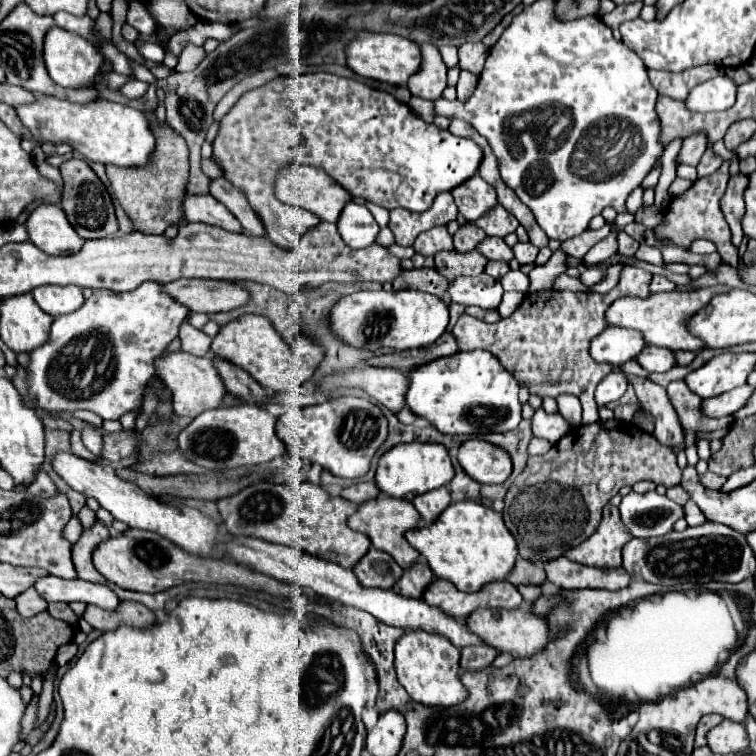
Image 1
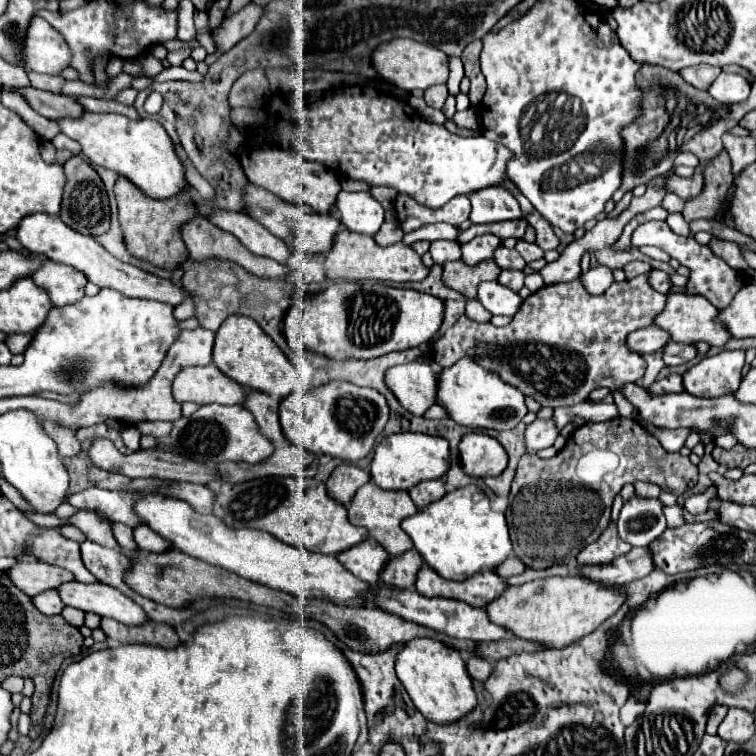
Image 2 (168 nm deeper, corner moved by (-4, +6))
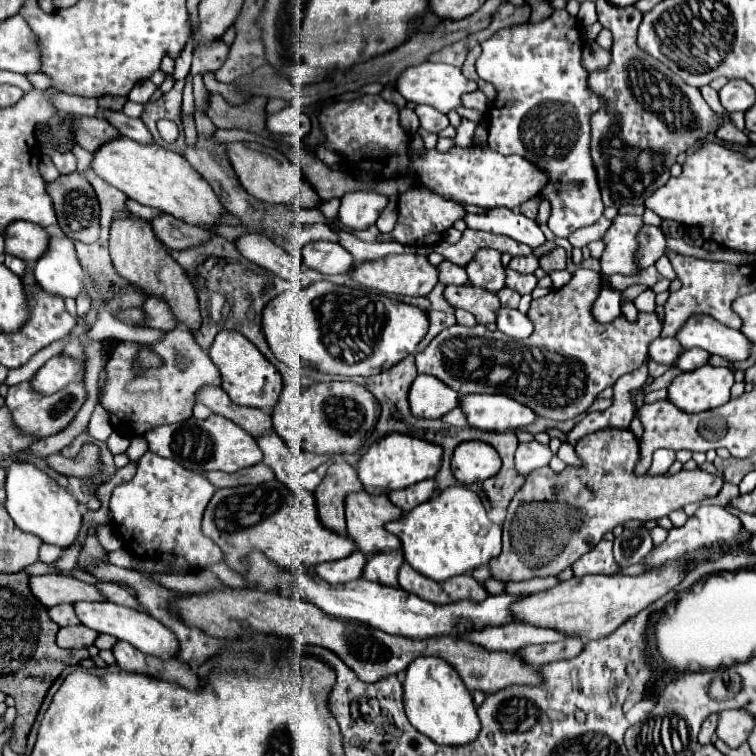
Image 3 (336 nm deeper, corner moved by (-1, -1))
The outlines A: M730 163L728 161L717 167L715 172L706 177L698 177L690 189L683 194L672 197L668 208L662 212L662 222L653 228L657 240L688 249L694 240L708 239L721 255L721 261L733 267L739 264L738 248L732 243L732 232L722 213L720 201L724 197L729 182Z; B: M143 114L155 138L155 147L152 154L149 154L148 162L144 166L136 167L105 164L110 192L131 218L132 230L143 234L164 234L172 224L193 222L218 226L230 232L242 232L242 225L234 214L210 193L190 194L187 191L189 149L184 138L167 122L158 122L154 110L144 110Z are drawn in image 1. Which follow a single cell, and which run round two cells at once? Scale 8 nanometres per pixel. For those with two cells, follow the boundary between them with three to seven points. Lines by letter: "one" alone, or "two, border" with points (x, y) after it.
A: one
B: two, border (187, 191), (182, 195), (180, 205), (184, 221)

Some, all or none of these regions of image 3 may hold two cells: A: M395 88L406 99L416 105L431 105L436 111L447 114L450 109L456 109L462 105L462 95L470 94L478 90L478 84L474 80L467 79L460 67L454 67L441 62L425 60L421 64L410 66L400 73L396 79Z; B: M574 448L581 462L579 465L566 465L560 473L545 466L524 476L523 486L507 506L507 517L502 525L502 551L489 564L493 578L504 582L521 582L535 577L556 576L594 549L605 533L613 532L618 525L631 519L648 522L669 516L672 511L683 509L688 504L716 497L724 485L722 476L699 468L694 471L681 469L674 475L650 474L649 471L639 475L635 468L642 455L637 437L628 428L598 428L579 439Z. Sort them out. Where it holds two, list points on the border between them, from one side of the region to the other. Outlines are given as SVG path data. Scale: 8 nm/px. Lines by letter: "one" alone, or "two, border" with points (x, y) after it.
A: one
B: one

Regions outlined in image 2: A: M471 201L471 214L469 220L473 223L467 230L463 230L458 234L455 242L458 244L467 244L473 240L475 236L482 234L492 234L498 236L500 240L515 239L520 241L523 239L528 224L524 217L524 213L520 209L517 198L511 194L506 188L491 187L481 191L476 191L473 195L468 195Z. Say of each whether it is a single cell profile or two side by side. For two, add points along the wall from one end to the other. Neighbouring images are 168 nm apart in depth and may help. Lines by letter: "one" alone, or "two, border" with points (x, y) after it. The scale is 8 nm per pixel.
A: two, border (524, 219), (498, 222), (473, 224)

